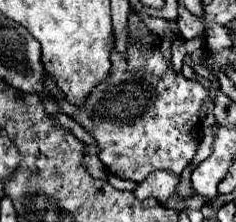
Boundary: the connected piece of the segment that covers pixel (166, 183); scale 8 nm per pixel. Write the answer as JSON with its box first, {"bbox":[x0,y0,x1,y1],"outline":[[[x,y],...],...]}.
{"bbox":[134,170,180,200],"outline":[[[162,170],[152,172],[142,182],[138,182],[138,186],[134,190],[134,196],[138,200],[144,200],[144,198],[156,198],[156,200],[172,198],[174,190],[178,186],[178,180],[180,178],[170,174],[170,172],[162,172]]]}

